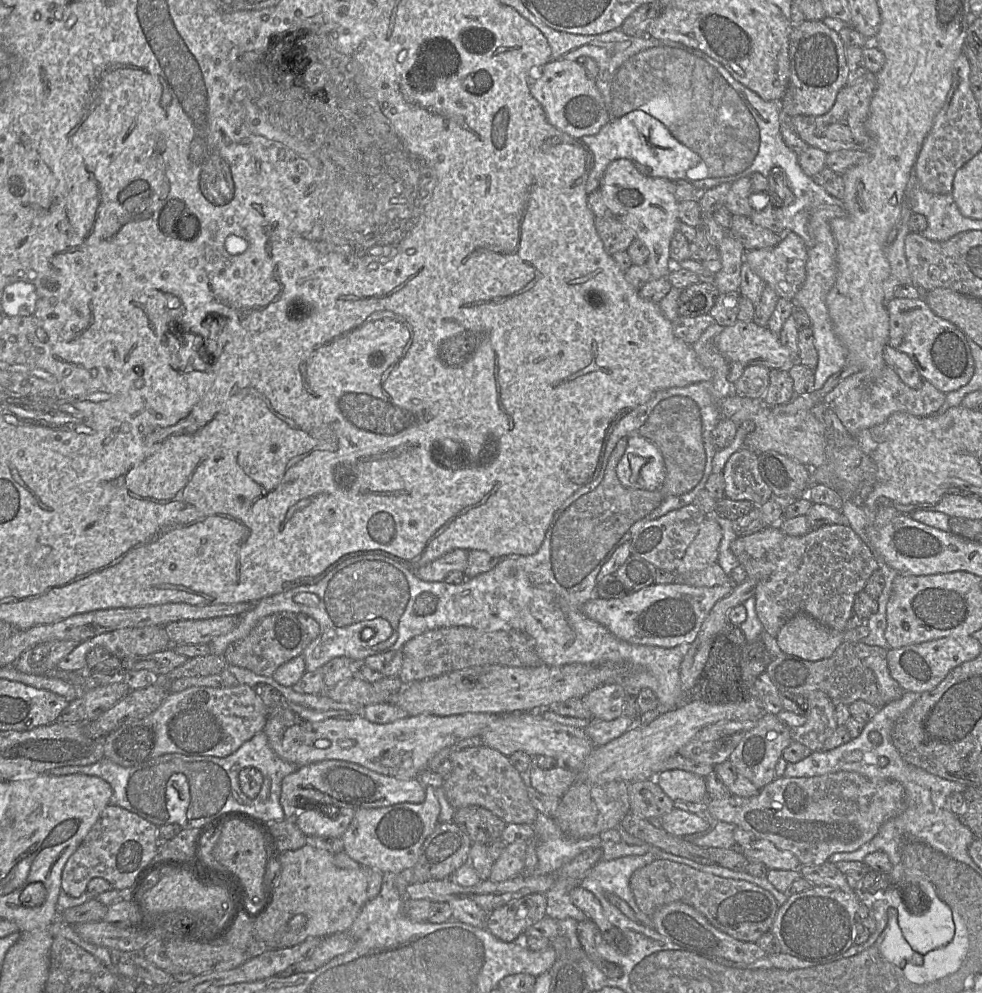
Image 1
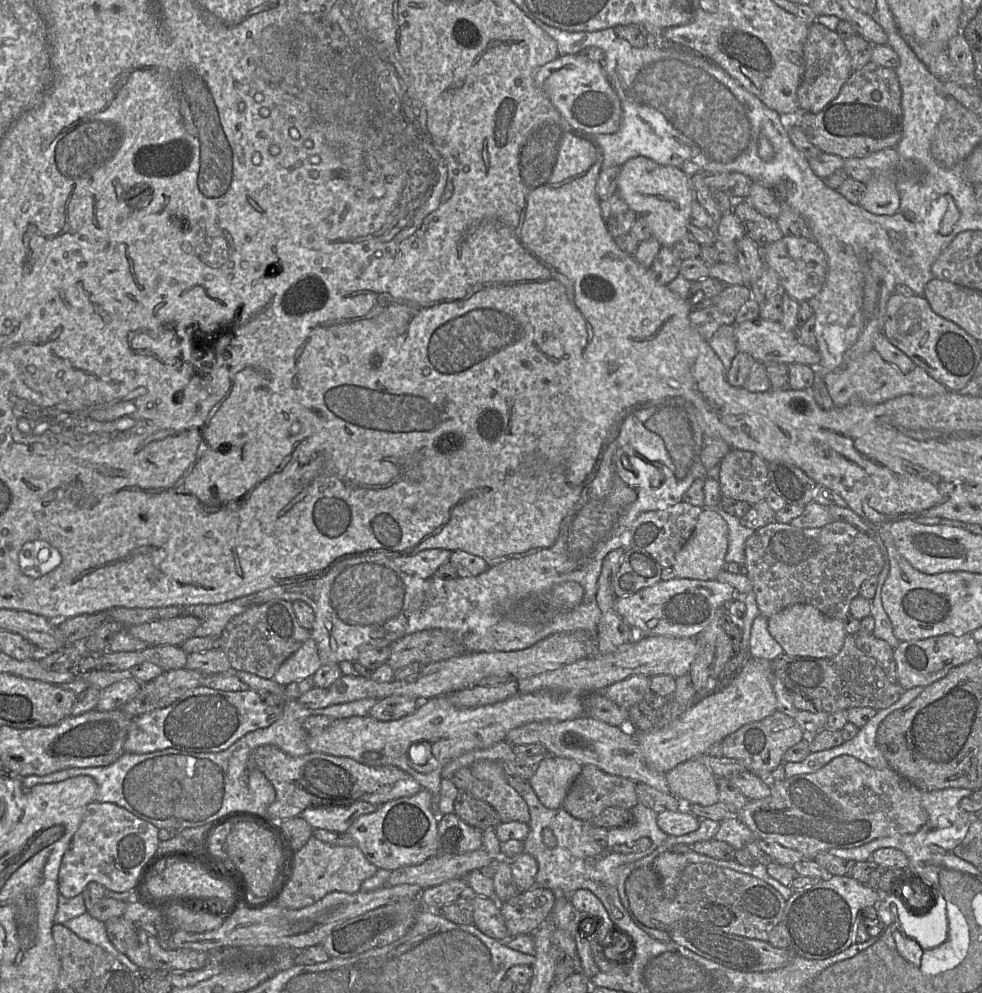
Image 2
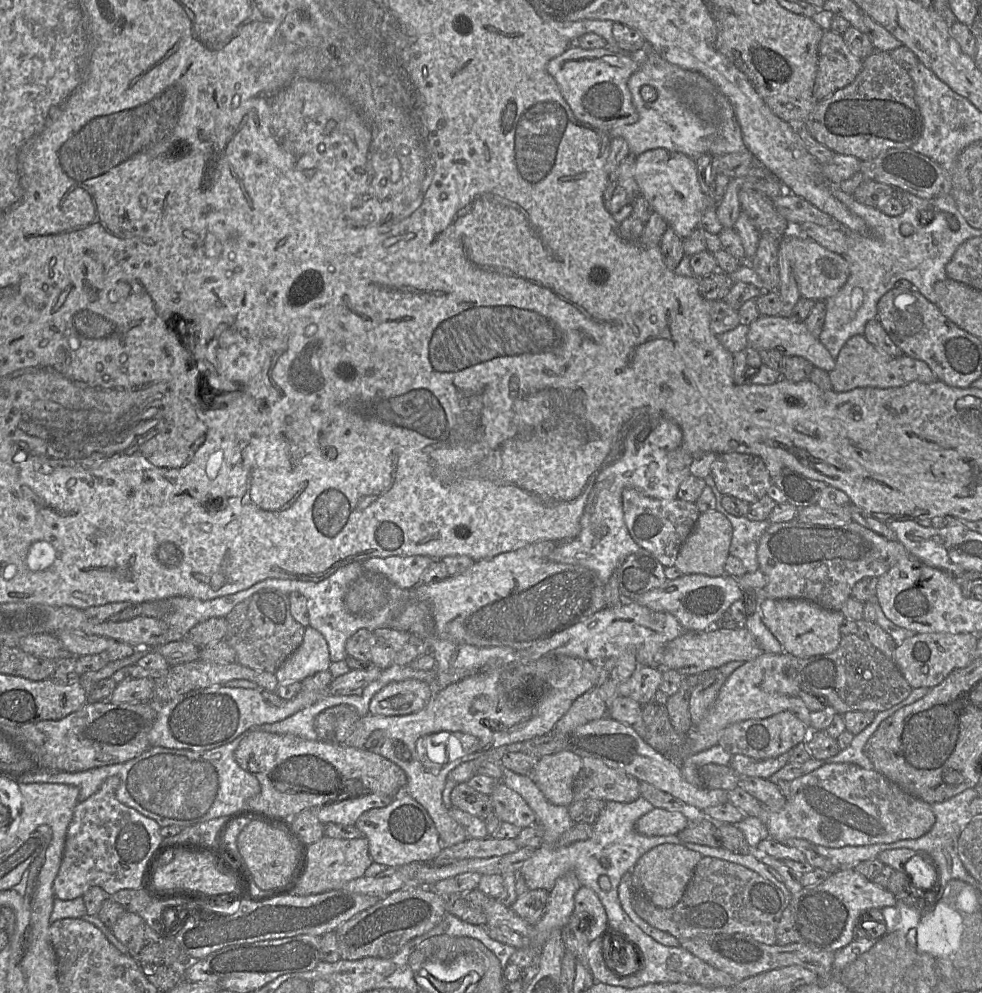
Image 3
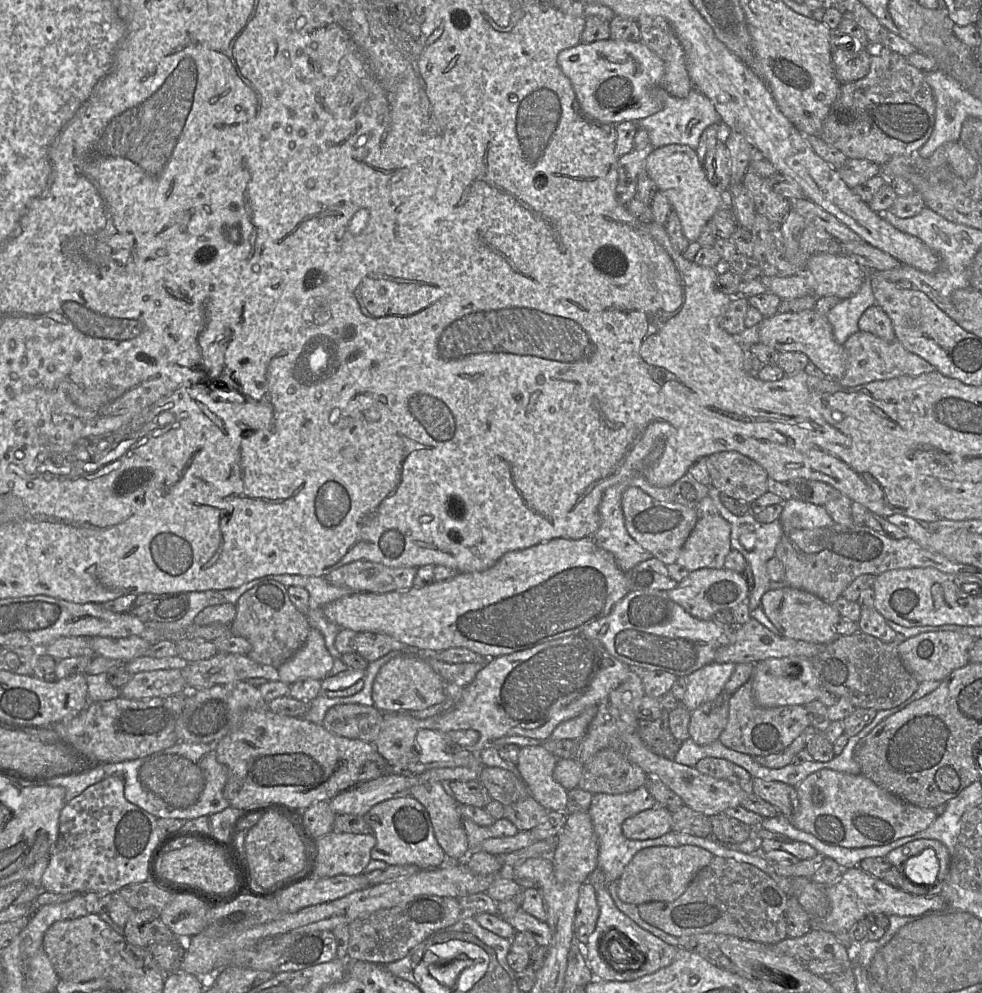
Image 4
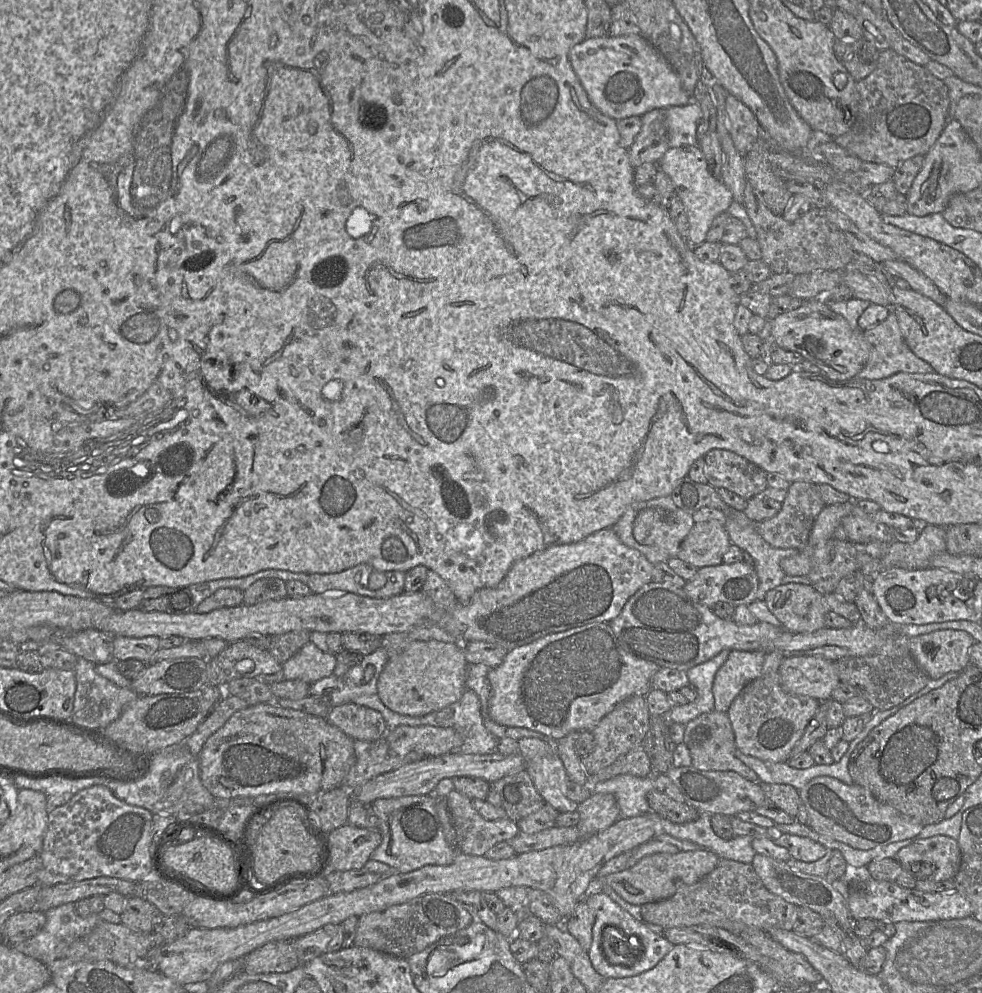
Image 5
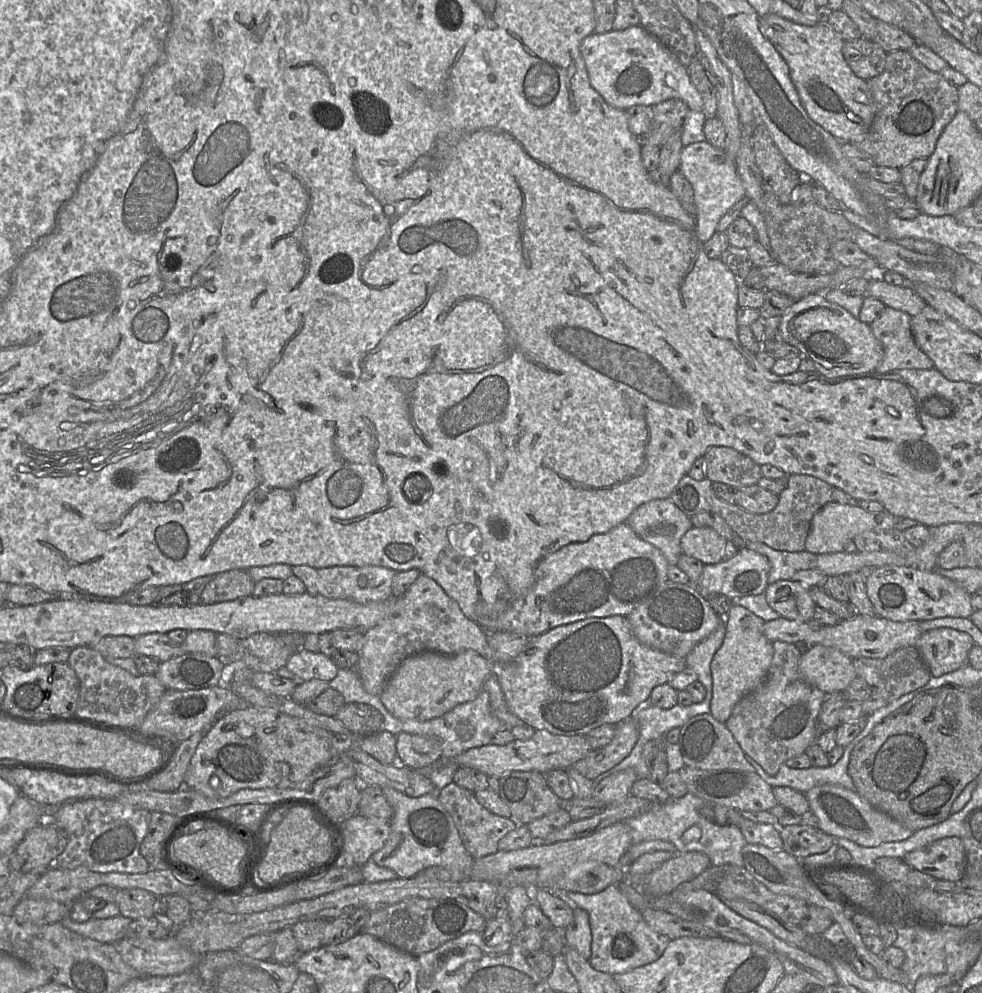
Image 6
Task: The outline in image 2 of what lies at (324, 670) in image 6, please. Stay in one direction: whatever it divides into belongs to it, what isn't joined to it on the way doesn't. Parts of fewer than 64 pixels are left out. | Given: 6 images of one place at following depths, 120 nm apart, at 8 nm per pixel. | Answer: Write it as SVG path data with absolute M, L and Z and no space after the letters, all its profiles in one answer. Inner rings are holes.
M309 637L280 665L273 678L277 683L286 686L291 682L312 677L320 666L317 644Z

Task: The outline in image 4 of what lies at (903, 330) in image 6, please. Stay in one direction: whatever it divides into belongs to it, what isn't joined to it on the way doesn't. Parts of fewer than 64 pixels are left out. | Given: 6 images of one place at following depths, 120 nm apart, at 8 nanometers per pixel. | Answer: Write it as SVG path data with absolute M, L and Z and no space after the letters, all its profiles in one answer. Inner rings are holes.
M858 331L850 335L843 347L846 354L846 366L844 375L838 382L844 387L855 387L899 376L919 376L935 370L932 364L905 349L897 339L887 342L870 332Z

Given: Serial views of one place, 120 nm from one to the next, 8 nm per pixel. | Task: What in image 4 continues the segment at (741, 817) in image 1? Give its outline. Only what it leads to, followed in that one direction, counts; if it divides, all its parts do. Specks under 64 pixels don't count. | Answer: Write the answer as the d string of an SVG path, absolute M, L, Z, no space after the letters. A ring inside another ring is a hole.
M822 769L795 787L799 810L790 821L826 845L861 848L890 844L927 829L937 818L935 809L910 804L885 791L862 774L851 775Z

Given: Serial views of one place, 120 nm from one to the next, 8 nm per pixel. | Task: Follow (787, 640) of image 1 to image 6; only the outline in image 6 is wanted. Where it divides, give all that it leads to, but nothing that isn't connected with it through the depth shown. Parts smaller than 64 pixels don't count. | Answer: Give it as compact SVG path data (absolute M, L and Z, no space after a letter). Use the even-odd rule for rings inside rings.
M779 580L768 584L765 597L769 606L781 617L800 622L811 622L816 603L810 589L800 582Z

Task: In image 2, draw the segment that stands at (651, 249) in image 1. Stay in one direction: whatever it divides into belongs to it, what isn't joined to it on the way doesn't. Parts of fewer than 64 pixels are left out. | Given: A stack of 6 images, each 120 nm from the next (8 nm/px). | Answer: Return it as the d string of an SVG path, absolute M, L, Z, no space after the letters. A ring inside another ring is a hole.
M645 156L633 157L620 166L616 193L638 217L645 220L651 235L661 247L673 247L688 233L695 191L690 183L690 176L679 168L661 165Z

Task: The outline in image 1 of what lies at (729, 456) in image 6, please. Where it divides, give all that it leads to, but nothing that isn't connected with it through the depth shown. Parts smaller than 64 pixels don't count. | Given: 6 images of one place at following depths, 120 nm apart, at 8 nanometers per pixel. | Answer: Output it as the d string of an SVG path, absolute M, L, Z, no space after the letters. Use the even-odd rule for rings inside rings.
M750 450L736 451L725 464L722 475L725 496L731 500L747 500L761 506L773 497L760 474L758 455Z

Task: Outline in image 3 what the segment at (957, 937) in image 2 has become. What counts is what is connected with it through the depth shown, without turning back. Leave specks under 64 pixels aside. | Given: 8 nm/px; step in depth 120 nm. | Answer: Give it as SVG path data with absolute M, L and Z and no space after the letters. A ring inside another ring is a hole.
M941 901L935 906L932 912L924 912L915 928L916 948L935 957L946 957L960 947L963 918Z

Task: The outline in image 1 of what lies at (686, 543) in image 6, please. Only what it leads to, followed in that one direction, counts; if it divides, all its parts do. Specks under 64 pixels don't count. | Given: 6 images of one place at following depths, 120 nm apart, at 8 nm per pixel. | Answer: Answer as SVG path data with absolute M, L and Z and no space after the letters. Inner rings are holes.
M707 515L701 523L696 537L680 560L675 570L676 575L700 571L717 563L722 536L720 525L711 515Z

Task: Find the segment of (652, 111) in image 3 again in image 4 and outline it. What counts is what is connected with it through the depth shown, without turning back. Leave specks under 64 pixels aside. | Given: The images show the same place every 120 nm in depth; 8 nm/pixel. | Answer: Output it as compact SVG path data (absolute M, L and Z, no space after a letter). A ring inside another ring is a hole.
M693 88L684 98L668 94L664 106L658 112L636 122L638 128L645 129L655 148L668 144L684 144L696 149L702 132L710 125L721 122L721 116L711 100L702 92Z

